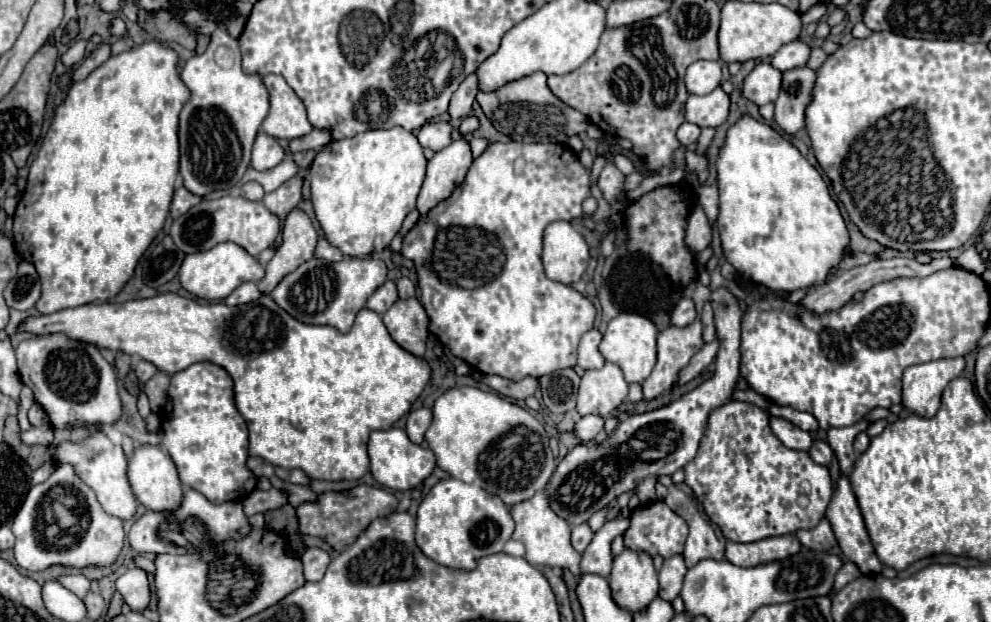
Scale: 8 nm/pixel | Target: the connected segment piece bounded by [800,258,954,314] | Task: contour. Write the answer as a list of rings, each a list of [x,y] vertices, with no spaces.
[[[880,258],[880,260],[872,260],[872,262],[864,264],[864,266],[856,266],[852,270],[840,272],[834,280],[826,282],[822,286],[816,286],[814,290],[810,290],[808,296],[800,304],[804,304],[808,310],[812,310],[816,314],[824,314],[824,312],[830,312],[830,310],[838,310],[840,306],[844,306],[846,302],[850,302],[856,292],[864,292],[864,290],[868,290],[870,286],[874,286],[878,282],[892,280],[892,278],[900,278],[900,276],[910,276],[910,278],[928,276],[932,272],[946,270],[946,268],[952,268],[952,266],[954,266],[954,260],[952,258],[934,258],[930,264],[918,264],[912,258],[892,258],[892,260],[882,260]]]

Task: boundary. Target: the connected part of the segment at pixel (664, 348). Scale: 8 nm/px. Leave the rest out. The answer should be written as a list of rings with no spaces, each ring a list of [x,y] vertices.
[[[696,318],[696,322],[686,328],[668,326],[666,330],[662,330],[658,334],[658,362],[650,376],[642,382],[644,398],[652,400],[664,394],[664,390],[668,390],[676,382],[678,372],[702,346],[704,340],[700,318]]]

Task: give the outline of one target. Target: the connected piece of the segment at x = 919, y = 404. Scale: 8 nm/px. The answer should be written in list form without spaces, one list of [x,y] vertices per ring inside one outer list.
[[[944,358],[908,366],[902,378],[902,404],[918,416],[932,418],[940,408],[942,390],[962,374],[964,366],[964,358]]]

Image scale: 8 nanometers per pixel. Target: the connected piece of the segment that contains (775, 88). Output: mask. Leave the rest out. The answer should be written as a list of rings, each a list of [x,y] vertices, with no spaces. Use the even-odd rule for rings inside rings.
[[[758,62],[754,70],[744,78],[742,94],[758,106],[774,102],[782,84],[782,72],[774,70],[768,62]]]

